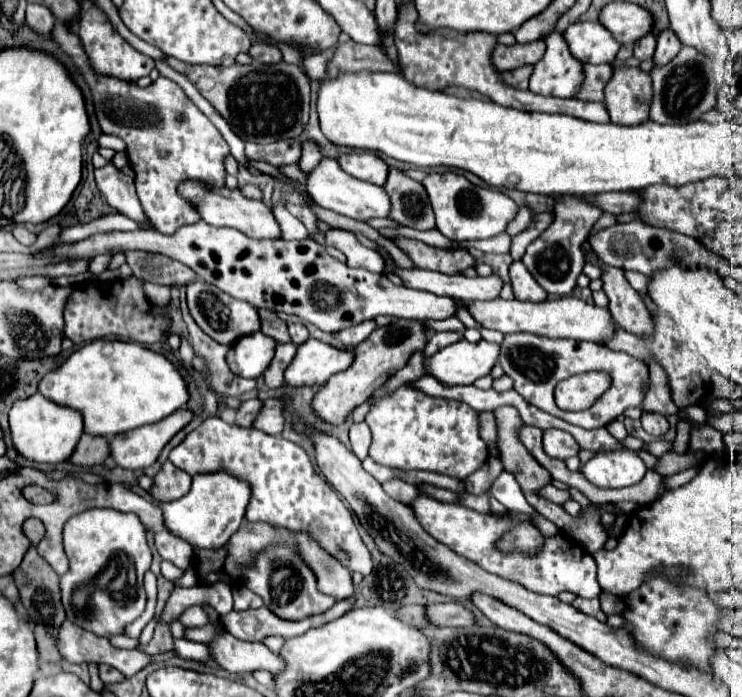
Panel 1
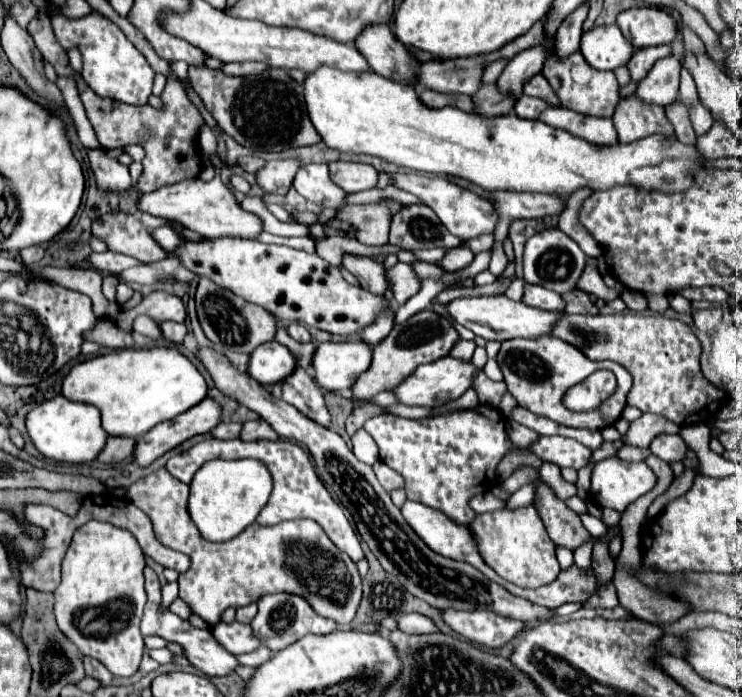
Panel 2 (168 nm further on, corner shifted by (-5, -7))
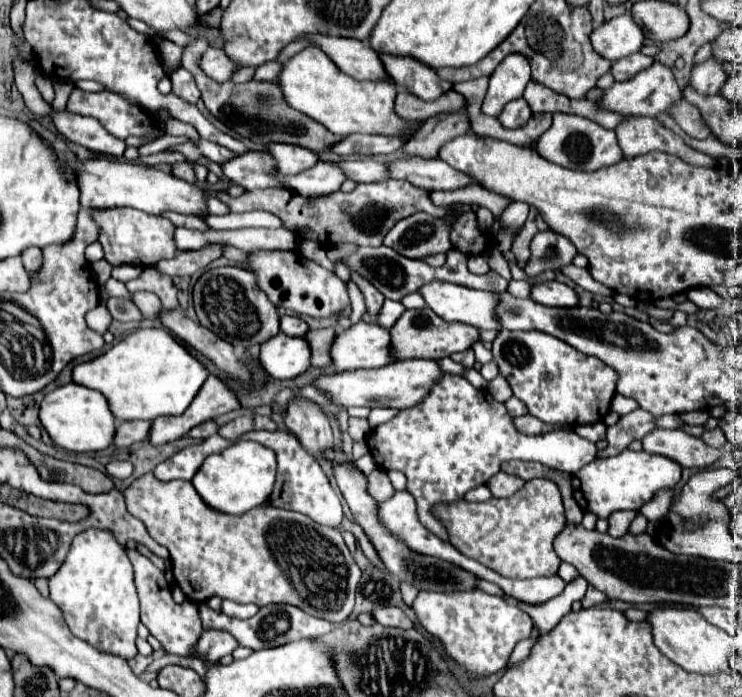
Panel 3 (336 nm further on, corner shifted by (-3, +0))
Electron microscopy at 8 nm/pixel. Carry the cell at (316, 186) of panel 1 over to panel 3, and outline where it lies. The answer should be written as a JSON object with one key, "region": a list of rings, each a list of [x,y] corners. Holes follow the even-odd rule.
{"region":[[[270,142],[266,146],[266,152],[274,158],[276,168],[282,174],[298,174],[300,170],[314,166],[318,160],[318,154],[314,154],[312,150],[304,150],[302,146],[292,146],[292,144]]]}

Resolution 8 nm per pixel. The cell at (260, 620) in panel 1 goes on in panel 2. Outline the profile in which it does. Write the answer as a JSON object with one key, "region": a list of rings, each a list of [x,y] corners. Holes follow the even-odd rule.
{"region":[[[238,621],[218,623],[212,631],[214,631],[214,637],[218,639],[218,643],[222,643],[234,655],[250,653],[250,651],[254,651],[262,645],[262,641],[258,637],[254,637],[252,627],[244,625],[244,623],[238,623]]]}

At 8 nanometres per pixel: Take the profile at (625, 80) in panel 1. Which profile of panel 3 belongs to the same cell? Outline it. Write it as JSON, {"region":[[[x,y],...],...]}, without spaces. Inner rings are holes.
{"region":[[[630,118],[616,128],[616,136],[626,158],[636,158],[658,150],[678,156],[680,160],[692,166],[706,166],[706,168],[718,166],[716,158],[692,150],[690,146],[684,144],[684,140],[678,134],[666,130],[654,118]]]}

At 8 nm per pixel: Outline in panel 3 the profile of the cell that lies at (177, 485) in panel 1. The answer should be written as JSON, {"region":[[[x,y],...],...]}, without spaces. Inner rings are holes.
{"region":[[[148,472],[134,480],[128,490],[124,490],[126,506],[132,516],[144,522],[148,534],[170,552],[170,562],[174,568],[174,578],[186,598],[192,602],[204,602],[212,596],[230,598],[234,602],[252,602],[256,606],[266,604],[290,604],[298,606],[310,616],[324,618],[328,622],[344,622],[354,608],[354,594],[360,580],[360,568],[356,566],[350,550],[346,548],[340,530],[330,526],[320,526],[300,512],[282,510],[270,504],[260,504],[248,514],[230,516],[212,510],[196,494],[192,482],[156,482],[154,474]]]}

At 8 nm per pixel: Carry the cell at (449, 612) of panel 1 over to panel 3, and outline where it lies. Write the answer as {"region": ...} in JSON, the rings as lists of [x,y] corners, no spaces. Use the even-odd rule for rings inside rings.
{"region":[[[386,606],[386,608],[378,608],[372,612],[372,618],[382,624],[382,626],[394,626],[394,628],[412,628],[412,622],[408,620],[408,616],[396,608],[396,606]]]}

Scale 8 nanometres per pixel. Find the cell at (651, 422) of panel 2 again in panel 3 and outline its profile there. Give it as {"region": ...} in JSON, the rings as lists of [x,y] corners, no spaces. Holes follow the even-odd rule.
{"region":[[[640,408],[622,416],[614,426],[608,426],[608,432],[606,432],[608,446],[604,450],[600,450],[596,458],[608,458],[608,456],[620,454],[622,450],[628,448],[628,444],[632,440],[644,438],[644,434],[648,434],[654,428],[656,428],[654,416],[640,410]]]}

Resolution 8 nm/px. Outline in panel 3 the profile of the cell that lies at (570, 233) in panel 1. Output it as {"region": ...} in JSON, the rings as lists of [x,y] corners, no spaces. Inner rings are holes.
{"region":[[[546,230],[538,232],[530,244],[532,258],[526,264],[526,274],[536,276],[544,270],[558,270],[564,264],[570,264],[576,256],[576,248],[560,234]]]}

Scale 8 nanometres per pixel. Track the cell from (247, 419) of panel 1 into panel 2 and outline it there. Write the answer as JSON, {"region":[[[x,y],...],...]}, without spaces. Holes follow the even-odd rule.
{"region":[[[222,421],[220,425],[216,425],[212,429],[212,435],[214,437],[220,437],[220,439],[234,439],[240,435],[242,431],[242,425],[244,423],[236,423],[236,421]]]}

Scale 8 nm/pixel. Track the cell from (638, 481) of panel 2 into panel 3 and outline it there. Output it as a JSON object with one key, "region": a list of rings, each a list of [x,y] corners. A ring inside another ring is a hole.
{"region":[[[624,450],[618,456],[594,460],[572,474],[572,490],[578,506],[598,518],[608,518],[618,510],[640,510],[660,490],[672,490],[682,476],[682,466],[666,456]]]}

